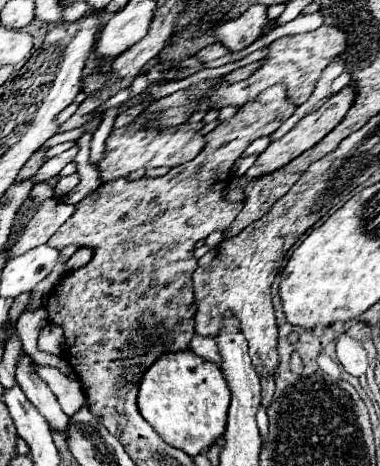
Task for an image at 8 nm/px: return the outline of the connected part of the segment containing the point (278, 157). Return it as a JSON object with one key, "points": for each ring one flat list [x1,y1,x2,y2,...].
{"points":[[350,84,350,86,346,86,342,92,338,92,336,96,328,98,318,110,310,112,308,116,304,116,304,118,302,118,288,134,284,134,280,140,274,140,274,142,256,158,254,166,246,170,244,178,248,178,248,180,262,178,262,176,266,176,266,174,270,174,270,172,286,166,290,160,294,160,296,156,300,156,302,152,306,152,308,148,312,148,314,144,318,144,318,142,324,138,324,134,328,134,328,130,332,130,332,128,346,116,346,112,350,110,350,104,352,104,352,102,354,102,354,86]]}

